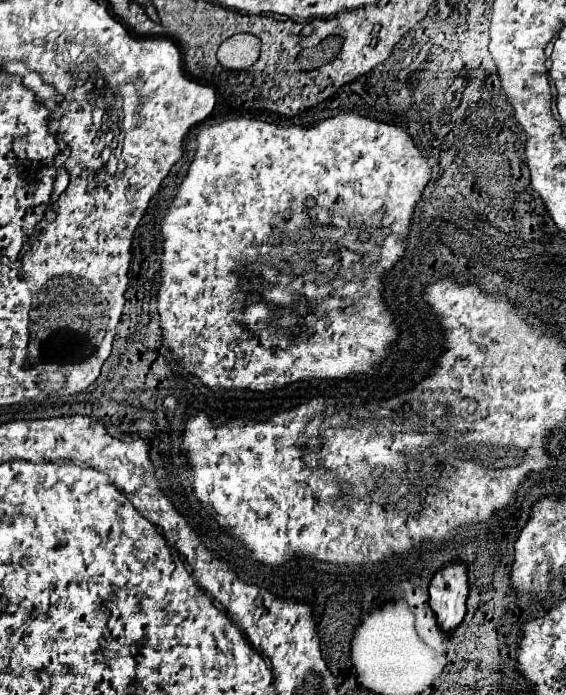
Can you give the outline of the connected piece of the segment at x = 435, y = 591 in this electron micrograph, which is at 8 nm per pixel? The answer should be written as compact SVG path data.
M463 563L447 565L435 573L429 587L429 605L445 633L455 631L465 617L465 601L469 593L467 569Z

